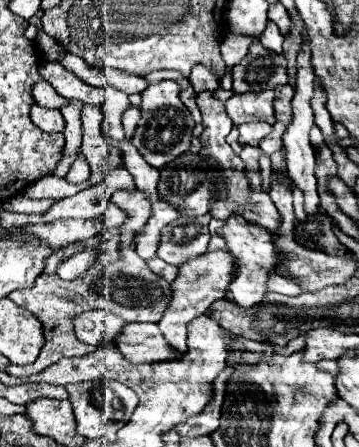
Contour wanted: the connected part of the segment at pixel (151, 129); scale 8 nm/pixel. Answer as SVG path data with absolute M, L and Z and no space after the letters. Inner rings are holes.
M162 81L156 85L150 85L142 93L142 119L138 123L138 129L132 137L132 143L136 149L142 153L146 163L150 163L156 169L164 169L166 163L174 161L178 155L186 153L192 145L192 139L186 139L192 135L194 129L194 119L186 105L180 99L180 87L174 81Z

